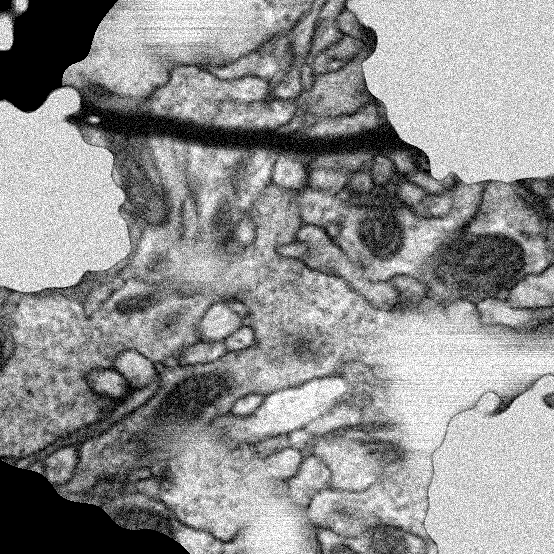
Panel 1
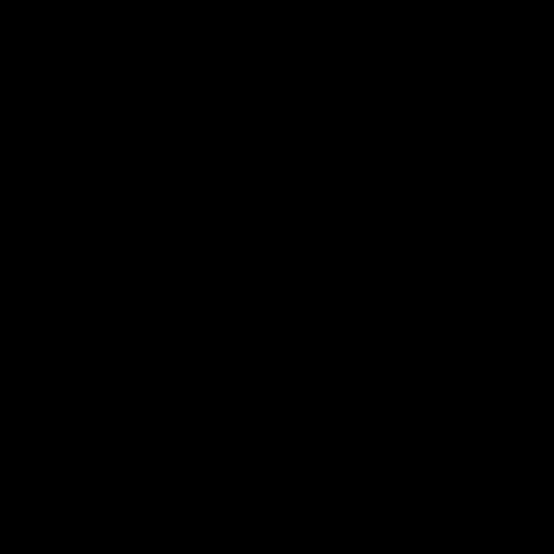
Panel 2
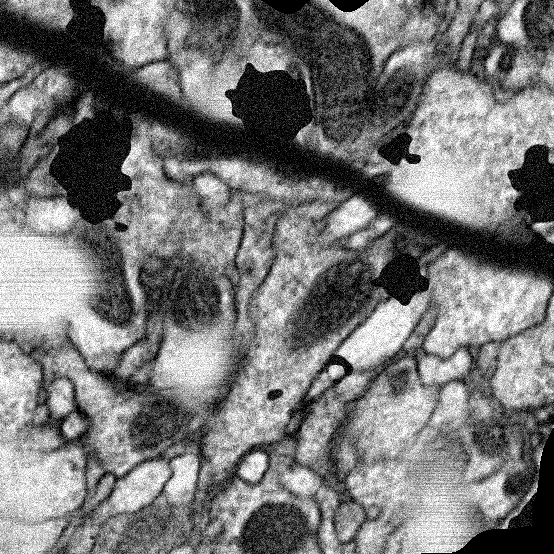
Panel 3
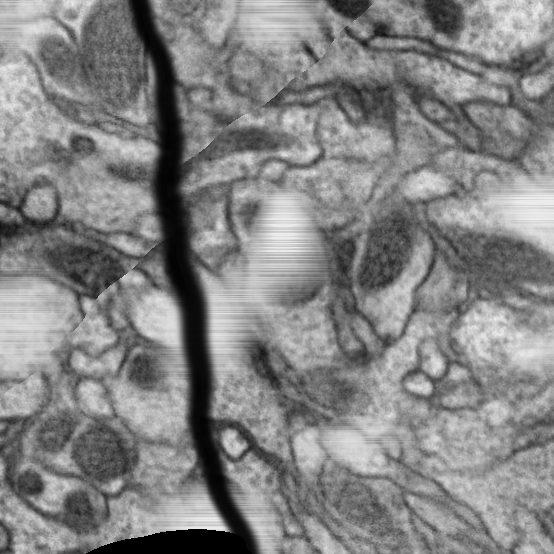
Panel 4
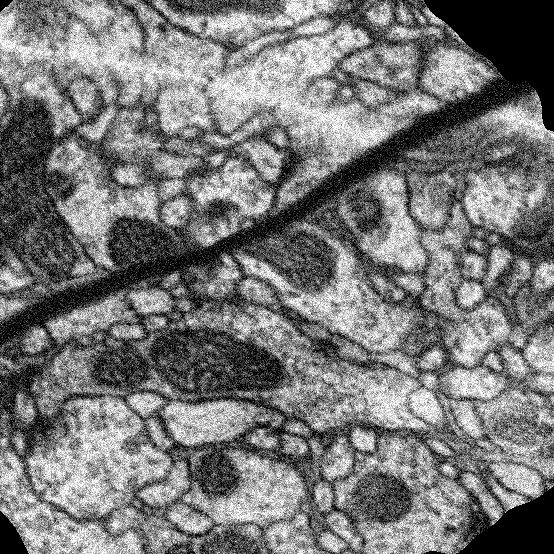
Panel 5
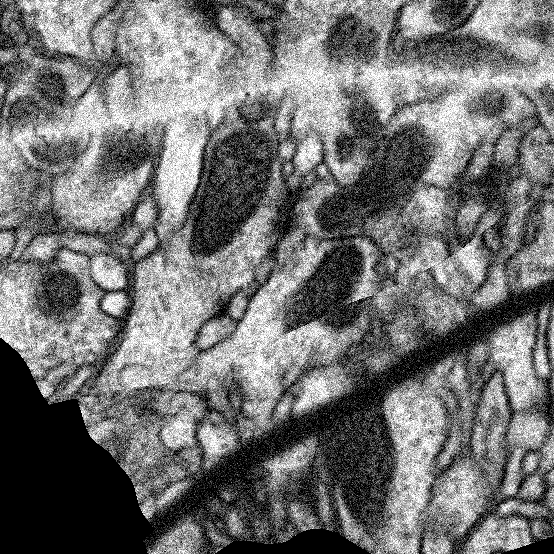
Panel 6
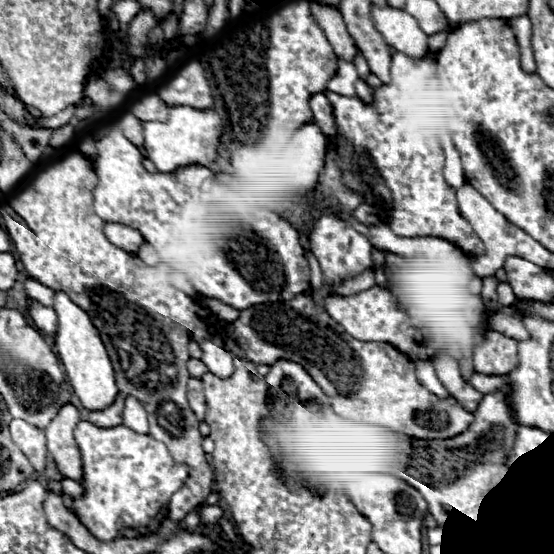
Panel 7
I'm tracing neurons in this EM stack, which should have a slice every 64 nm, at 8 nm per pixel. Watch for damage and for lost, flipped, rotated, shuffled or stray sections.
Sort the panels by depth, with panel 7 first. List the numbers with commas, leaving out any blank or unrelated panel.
7, 6, 5, 4, 3, 1

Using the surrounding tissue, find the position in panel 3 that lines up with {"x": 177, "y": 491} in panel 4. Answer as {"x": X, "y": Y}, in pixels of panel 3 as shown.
{"x": 365, "y": 516}

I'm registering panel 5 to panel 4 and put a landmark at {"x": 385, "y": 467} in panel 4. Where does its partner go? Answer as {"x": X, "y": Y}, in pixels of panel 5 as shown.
{"x": 498, "y": 383}

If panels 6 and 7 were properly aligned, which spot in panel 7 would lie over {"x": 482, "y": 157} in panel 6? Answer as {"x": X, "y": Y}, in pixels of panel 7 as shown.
{"x": 422, "y": 365}

